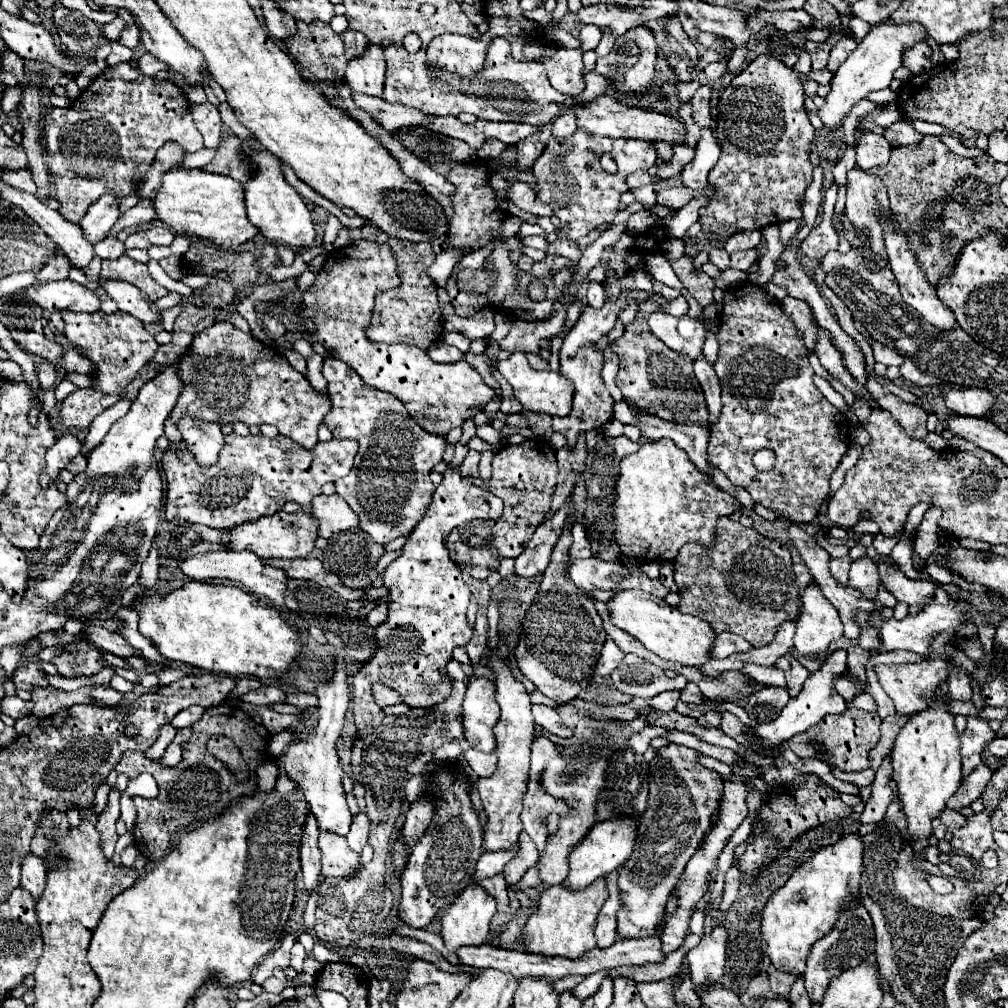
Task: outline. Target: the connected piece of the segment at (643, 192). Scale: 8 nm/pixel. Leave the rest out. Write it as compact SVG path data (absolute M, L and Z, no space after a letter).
M652 184L640 186L640 188L632 188L630 192L632 192L634 200L636 200L638 204L642 204L646 210L652 210L652 208L656 206L656 188L654 188Z

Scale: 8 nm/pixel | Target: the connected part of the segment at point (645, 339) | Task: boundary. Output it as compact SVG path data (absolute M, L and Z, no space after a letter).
M636 314L636 318L624 328L624 336L614 342L612 350L620 358L616 386L634 408L676 424L708 424L708 406L694 376L692 360L660 342L650 332L644 314Z

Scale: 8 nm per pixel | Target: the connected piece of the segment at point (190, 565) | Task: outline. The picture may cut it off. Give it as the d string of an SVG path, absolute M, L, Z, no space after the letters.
M220 550L220 552L208 552L208 554L198 554L192 556L184 562L178 564L180 570L194 580L208 580L208 578L226 578L226 580L234 580L238 584L242 584L248 592L268 600L272 606L284 606L284 592L288 586L288 576L284 576L284 572L280 572L280 568L268 566L264 564L264 560L260 556L256 556L254 552L232 552L232 550Z

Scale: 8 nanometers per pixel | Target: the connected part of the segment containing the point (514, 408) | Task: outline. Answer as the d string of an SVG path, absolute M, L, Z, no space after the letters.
M508 386L508 388L504 388L502 392L504 392L504 400L502 400L500 410L502 410L502 412L520 412L520 410L522 410L522 406L520 406L520 402L514 398L512 388Z

